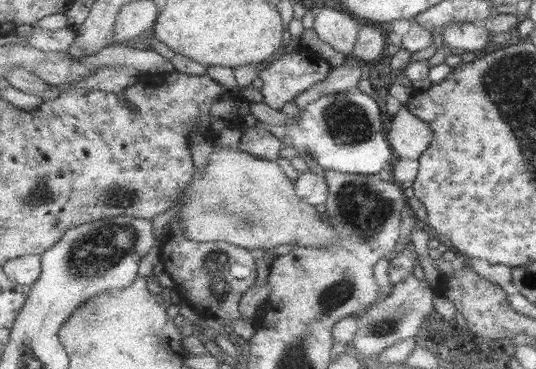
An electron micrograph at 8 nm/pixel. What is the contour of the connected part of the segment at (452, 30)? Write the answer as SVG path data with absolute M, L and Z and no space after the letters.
M454 23L444 27L441 35L445 47L473 53L488 47L492 38L484 23Z

